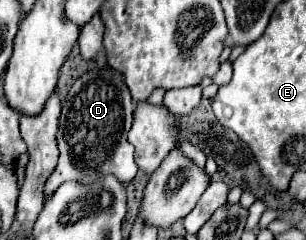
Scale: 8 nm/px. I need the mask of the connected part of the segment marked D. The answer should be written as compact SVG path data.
M93 69L81 75L63 101L57 131L59 163L45 183L45 197L51 197L65 181L91 185L105 175L113 175L121 183L129 183L137 175L133 145L127 141L131 123L133 99L119 71Z

